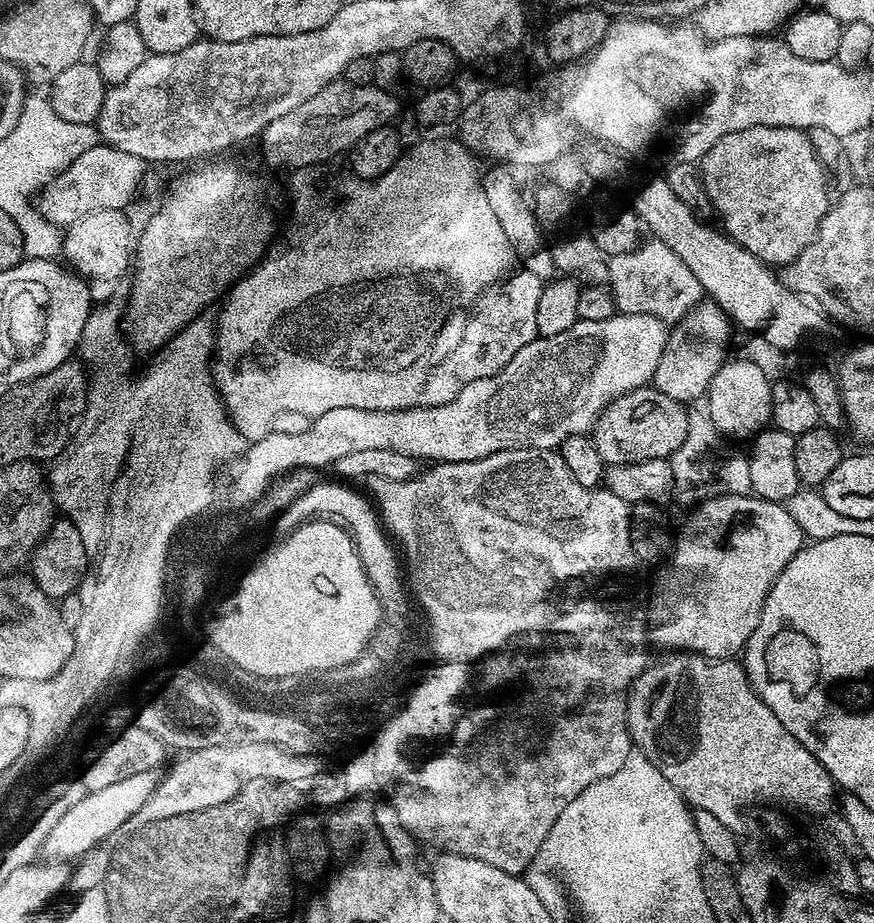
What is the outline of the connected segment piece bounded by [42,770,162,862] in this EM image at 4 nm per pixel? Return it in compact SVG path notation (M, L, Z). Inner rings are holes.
M142 770L142 774L133 774L130 778L122 778L105 786L103 790L85 791L58 820L53 830L47 835L42 849L45 861L76 862L88 852L94 851L104 839L109 838L118 826L123 826L150 802L150 794L154 794L162 779L159 771Z

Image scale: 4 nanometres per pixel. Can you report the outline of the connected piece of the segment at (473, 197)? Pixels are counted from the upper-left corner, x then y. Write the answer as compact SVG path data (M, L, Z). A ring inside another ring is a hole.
M459 139L424 140L421 144L414 145L409 152L407 149L401 155L398 163L390 170L386 170L386 174L382 174L376 180L362 180L351 174L343 176L340 172L331 172L331 167L328 166L298 168L291 173L292 221L289 222L288 229L284 232L284 237L281 240L279 237L265 251L259 263L232 285L226 299L223 301L223 304L225 304L224 309L220 312L220 320L217 319L215 321L214 379L216 381L216 389L220 391L220 398L224 401L224 408L228 412L228 417L232 420L232 425L243 434L245 441L261 440L263 436L267 436L273 427L272 416L280 416L283 412L297 412L300 416L308 416L304 418L315 418L326 410L338 410L338 406L354 406L358 410L382 410L385 412L386 410L402 410L403 408L429 408L430 406L438 406L442 402L450 402L456 397L458 390L462 390L470 382L474 382L478 378L493 376L495 372L501 372L506 366L506 362L510 362L510 358L514 358L514 354L518 354L518 350L522 350L522 346L526 346L530 341L536 339L536 316L532 313L532 280L528 280L528 276L512 276L512 280L508 280L508 284L504 284L504 288L492 288L492 284L468 284L468 280L480 280L480 276L476 276L476 272L472 272L472 256L484 256L484 260L488 260L488 264L492 264L492 268L488 268L488 272L500 272L500 276L504 276L504 268L508 268L508 252L512 249L508 245L508 239L498 222L498 218L494 218L494 210L490 210L490 202L486 202L482 176L479 171L476 173L472 160L474 161L473 153L469 152L460 143ZM472 232L480 232L480 236L476 236L476 240L472 240ZM468 240L472 240L472 244L476 244L476 248L480 248L480 244L484 244L484 252L472 252L472 248L468 248ZM436 268L444 268L444 272L440 272L440 276L452 276L452 280L436 280Z

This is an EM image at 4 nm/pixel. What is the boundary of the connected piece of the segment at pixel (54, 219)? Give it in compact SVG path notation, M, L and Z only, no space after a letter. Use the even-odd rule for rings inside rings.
M103 142L95 144L86 150L86 154L78 154L78 158L74 158L66 170L59 172L49 184L40 189L38 211L52 224L67 226L78 222L78 218L86 218L88 212L127 209L127 204L144 180L144 168L146 161L134 154L126 154L126 150L118 150Z

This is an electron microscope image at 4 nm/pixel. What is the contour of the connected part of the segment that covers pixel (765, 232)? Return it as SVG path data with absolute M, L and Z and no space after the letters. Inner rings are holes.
M754 126L726 134L726 138L718 138L718 142L710 146L707 154L698 161L698 167L706 194L710 194L713 213L718 220L720 216L722 231L769 266L783 266L798 258L818 234L818 226L830 207L829 177L816 157L808 132L802 128Z

